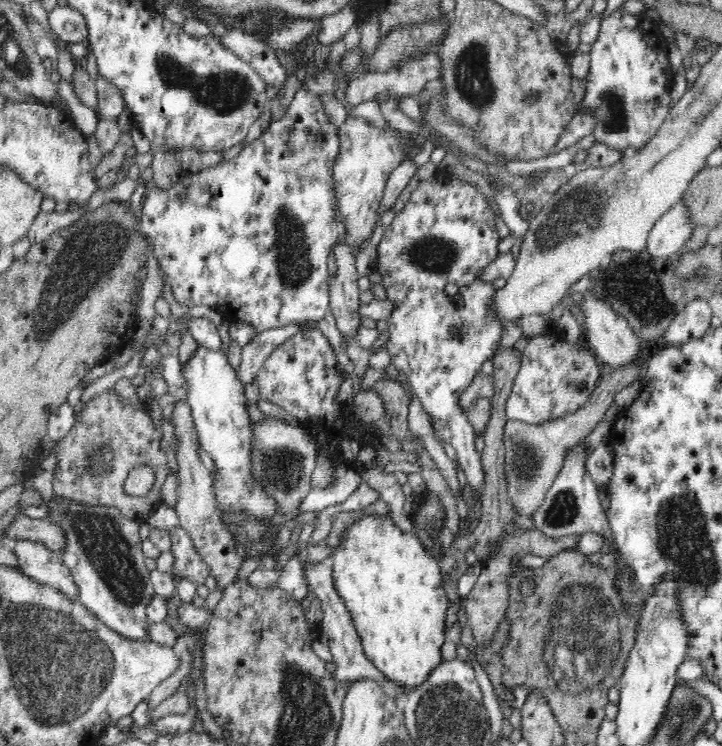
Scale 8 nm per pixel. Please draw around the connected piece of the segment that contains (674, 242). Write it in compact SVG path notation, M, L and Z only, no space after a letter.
M680 201L654 223L647 240L647 252L655 258L672 259L691 235L690 211Z

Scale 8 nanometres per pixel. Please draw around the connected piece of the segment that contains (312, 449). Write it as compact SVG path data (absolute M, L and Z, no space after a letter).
M269 418L252 423L252 466L251 472L271 496L282 514L290 514L298 510L302 500L310 492L312 472L316 468L317 446L303 426L294 426L280 418Z

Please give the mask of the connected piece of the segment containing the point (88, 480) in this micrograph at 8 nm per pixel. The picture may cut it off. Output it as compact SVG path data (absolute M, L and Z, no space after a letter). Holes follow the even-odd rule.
M122 378L114 384L114 389L108 398L102 393L100 396L93 396L92 400L88 401L88 408L82 410L82 418L76 418L70 432L64 438L56 441L54 451L57 452L59 461L55 468L53 494L58 497L66 497L66 500L78 501L78 504L82 505L115 507L122 513L122 516L142 523L156 510L158 500L162 500L160 488L170 469L166 466L166 456L160 450L160 434L154 430L154 424L150 416L146 414L144 406L134 408L134 406L120 404L120 400L128 400L128 398L138 402L137 388L132 386L130 379ZM142 464L151 466L155 472L153 487L148 494L142 497L128 495L123 489L124 481L130 474L130 470Z

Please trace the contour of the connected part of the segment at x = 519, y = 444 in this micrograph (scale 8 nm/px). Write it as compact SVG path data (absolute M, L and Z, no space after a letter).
M639 366L632 368L614 369L607 375L601 376L598 389L574 414L567 414L562 420L550 420L540 424L528 424L522 421L508 421L504 425L505 471L508 496L518 517L532 516L543 503L549 486L562 468L566 453L596 428L602 421L608 407L613 404L615 394L631 386L634 381L640 381L643 369Z

